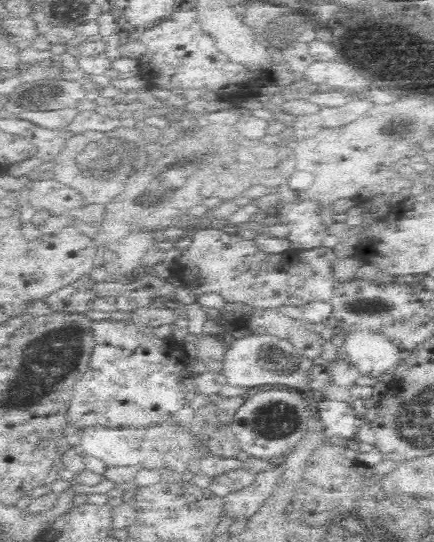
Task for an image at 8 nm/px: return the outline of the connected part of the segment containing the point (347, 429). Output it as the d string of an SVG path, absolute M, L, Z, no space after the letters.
M324 398L316 404L314 414L323 423L327 438L356 438L362 419L358 418L352 403Z

